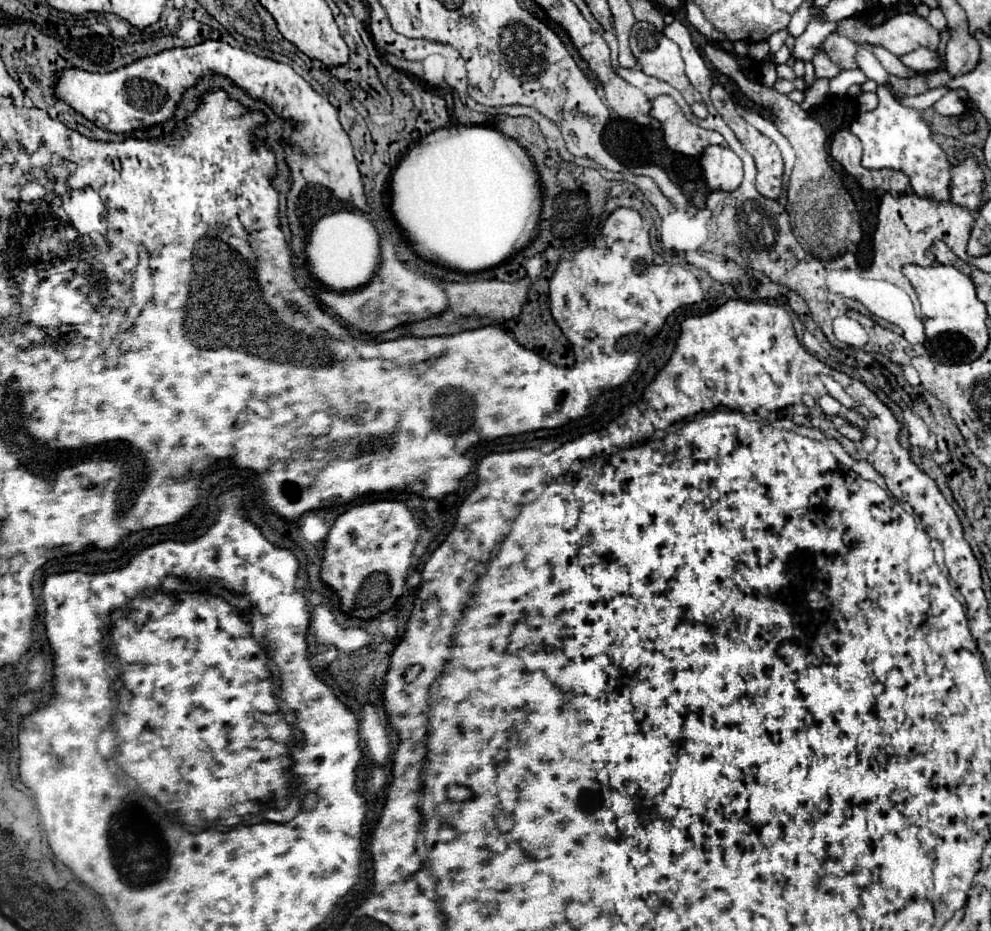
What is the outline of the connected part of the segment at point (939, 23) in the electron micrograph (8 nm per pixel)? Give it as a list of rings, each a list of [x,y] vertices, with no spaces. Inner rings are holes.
[[[933,8],[931,12],[929,12],[929,24],[933,24],[939,32],[943,32],[943,28],[947,26],[947,20],[945,20],[945,16],[943,16],[943,10],[941,8]]]

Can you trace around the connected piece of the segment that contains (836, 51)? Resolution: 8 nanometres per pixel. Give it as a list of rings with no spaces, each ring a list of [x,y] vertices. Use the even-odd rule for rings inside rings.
[[[837,32],[831,34],[831,60],[839,68],[857,68],[853,64],[853,52],[857,52],[857,44],[845,36],[839,36]]]

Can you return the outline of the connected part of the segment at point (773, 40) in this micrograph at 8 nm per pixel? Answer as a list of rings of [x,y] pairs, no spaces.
[[[785,29],[785,30],[781,30],[781,31],[778,31],[774,34],[772,34],[767,42],[769,44],[769,47],[770,47],[770,54],[771,55],[774,55],[775,52],[777,50],[779,50],[781,48],[781,46],[784,45],[784,42],[788,36],[788,31]]]

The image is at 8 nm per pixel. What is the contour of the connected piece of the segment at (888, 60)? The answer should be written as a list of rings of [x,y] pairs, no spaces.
[[[873,46],[873,52],[875,52],[875,56],[877,56],[881,66],[883,66],[889,74],[895,74],[895,76],[899,76],[899,78],[907,78],[907,76],[917,74],[917,72],[909,70],[907,66],[903,66],[903,64],[899,62],[899,58],[885,50],[885,48]]]

